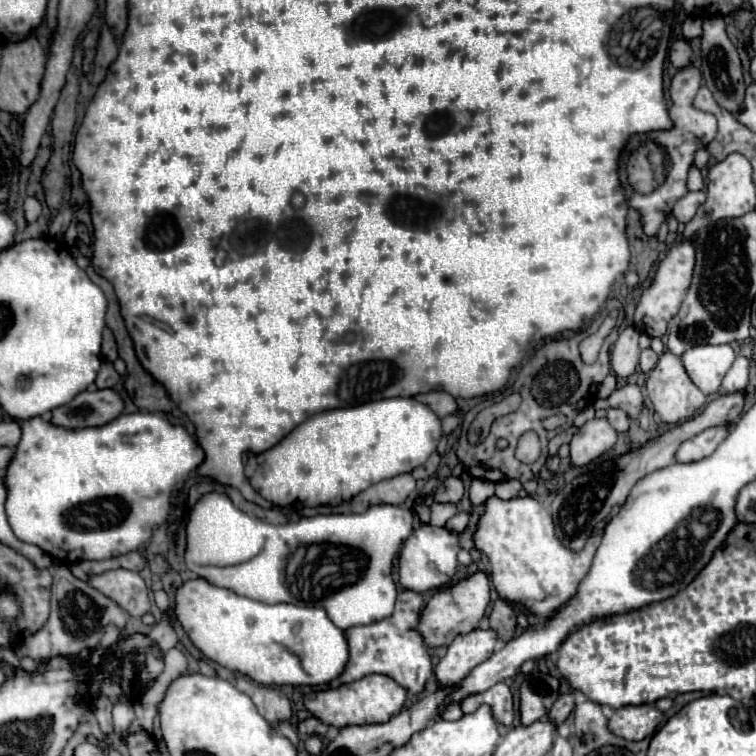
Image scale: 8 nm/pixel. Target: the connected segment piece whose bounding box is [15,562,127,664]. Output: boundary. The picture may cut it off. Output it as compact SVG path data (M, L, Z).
M53 562L51 574L53 574L51 616L41 630L37 630L33 636L21 640L15 646L15 654L19 658L31 656L35 662L43 662L43 660L49 660L51 656L57 656L57 654L75 656L83 648L91 648L93 650L91 662L97 664L101 650L105 650L105 646L111 646L113 642L117 642L117 638L121 636L125 622L127 622L127 614L113 600L109 600L105 594L101 594L99 590L95 590L87 582L75 578L65 564Z

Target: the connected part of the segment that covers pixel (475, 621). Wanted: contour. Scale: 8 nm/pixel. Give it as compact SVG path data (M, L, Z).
M477 572L477 574L461 580L459 584L433 594L433 598L427 602L425 610L421 612L417 630L421 632L425 646L429 646L429 648L449 646L457 634L467 634L469 630L475 630L481 626L487 606L489 606L489 580L483 572Z

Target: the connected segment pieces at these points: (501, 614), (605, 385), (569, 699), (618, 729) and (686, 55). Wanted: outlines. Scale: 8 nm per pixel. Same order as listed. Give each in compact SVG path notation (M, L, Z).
M497 600L493 604L493 610L489 614L489 624L493 630L497 630L499 638L503 642L507 642L509 638L515 636L515 628L517 628L517 622L515 622L515 612L511 608L511 604L507 600Z
M609 374L609 376L601 382L601 386L599 386L599 398L607 398L615 388L617 388L617 378L615 378L615 374Z
M573 692L561 694L561 696L555 700L553 708L549 710L549 720L551 720L551 722L557 722L557 724L565 722L567 716L571 714L573 706L575 706L575 696L573 696Z
M653 704L623 706L609 718L609 730L625 740L643 740L655 734L661 720L663 712L659 712Z
M677 40L669 48L669 60L671 60L671 64L675 68L685 68L689 64L691 54L693 54L693 50L691 50L691 46L689 46L687 40Z

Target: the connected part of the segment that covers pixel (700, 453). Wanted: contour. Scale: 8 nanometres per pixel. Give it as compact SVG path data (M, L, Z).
M723 424L723 426L707 428L701 434L697 434L695 438L685 440L675 454L677 462L695 462L695 460L701 460L701 458L713 454L715 448L727 438L727 434L729 434L729 424Z

